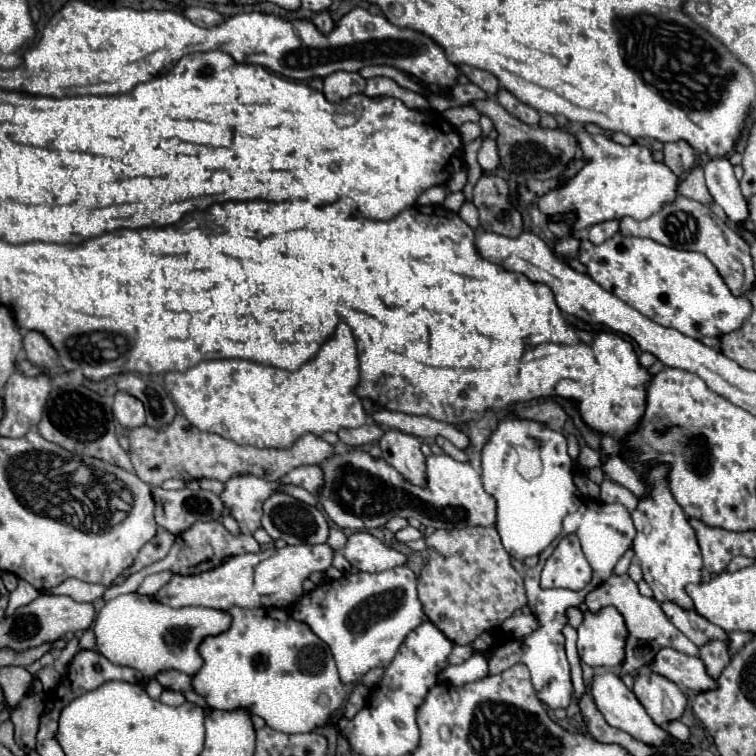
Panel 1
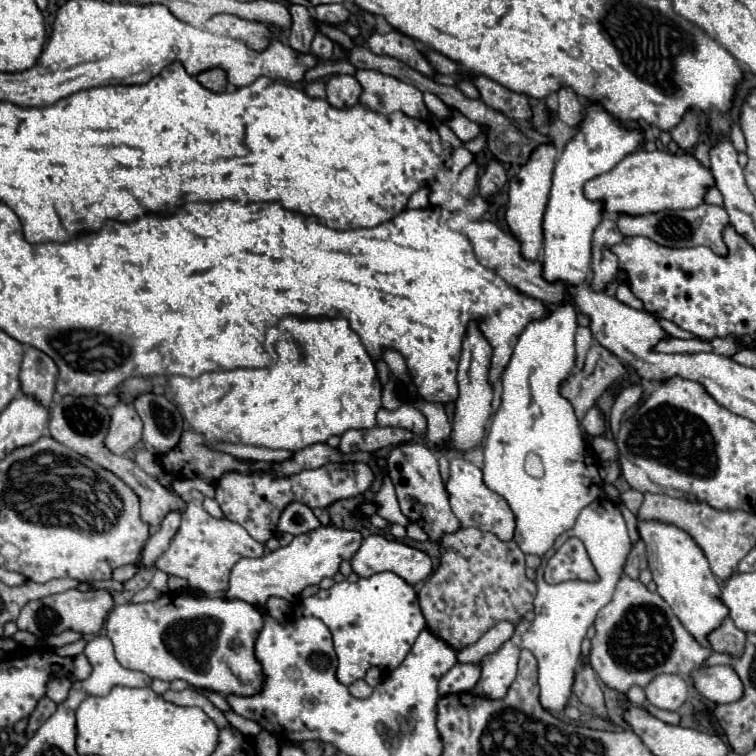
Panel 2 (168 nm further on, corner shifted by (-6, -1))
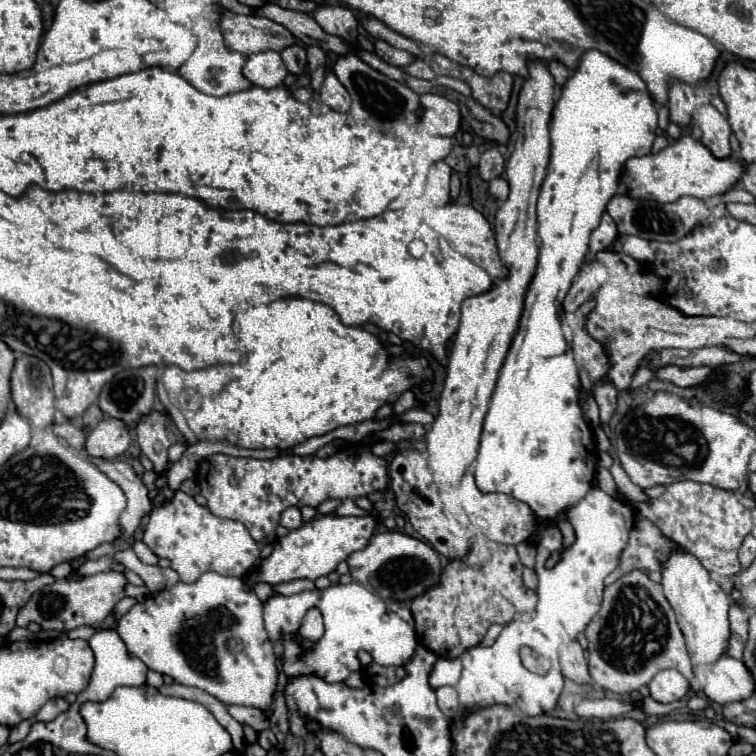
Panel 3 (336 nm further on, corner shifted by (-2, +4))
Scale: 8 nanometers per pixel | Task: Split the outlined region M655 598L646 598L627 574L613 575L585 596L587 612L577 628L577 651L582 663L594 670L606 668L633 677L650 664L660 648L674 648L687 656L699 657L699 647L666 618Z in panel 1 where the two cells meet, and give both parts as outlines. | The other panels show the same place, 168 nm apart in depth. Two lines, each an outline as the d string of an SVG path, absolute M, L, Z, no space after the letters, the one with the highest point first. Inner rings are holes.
M628 573L622 576L610 576L606 582L585 596L588 610L597 612L604 606L614 606L624 616L630 637L626 642L625 661L619 669L620 674L637 676L637 672L641 671L643 667L647 667L656 652L664 647L674 648L677 652L682 652L687 656L699 657L699 647L692 643L685 634L682 634L678 628L675 628L660 607L661 602L656 602L657 600L654 599L646 598L638 592L638 586Z
M604 606L597 612L583 612L582 623L577 628L577 651L582 663L594 670L618 670L625 661L626 642L629 639L624 616L614 606Z

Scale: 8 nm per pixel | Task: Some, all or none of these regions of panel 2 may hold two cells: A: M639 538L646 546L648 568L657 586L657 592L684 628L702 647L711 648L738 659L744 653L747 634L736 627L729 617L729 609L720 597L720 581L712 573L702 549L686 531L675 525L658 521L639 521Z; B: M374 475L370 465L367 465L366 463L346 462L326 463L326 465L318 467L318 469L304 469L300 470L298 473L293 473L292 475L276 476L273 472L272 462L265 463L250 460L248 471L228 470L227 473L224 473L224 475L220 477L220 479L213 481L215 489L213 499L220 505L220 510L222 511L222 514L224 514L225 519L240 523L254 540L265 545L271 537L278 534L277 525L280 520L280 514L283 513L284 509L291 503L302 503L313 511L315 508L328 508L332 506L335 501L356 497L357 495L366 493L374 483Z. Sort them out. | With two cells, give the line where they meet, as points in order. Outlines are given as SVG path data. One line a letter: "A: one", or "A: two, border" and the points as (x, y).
A: two, border (728, 615), (706, 638), (710, 646)
B: one

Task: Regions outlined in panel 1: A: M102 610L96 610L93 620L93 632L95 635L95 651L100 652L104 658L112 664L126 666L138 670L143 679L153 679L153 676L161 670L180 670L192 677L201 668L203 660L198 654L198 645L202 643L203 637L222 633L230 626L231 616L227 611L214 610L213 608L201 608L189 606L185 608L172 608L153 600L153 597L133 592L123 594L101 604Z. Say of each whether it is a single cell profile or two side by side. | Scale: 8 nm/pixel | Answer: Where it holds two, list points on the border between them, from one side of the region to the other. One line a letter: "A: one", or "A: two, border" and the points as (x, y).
A: one

